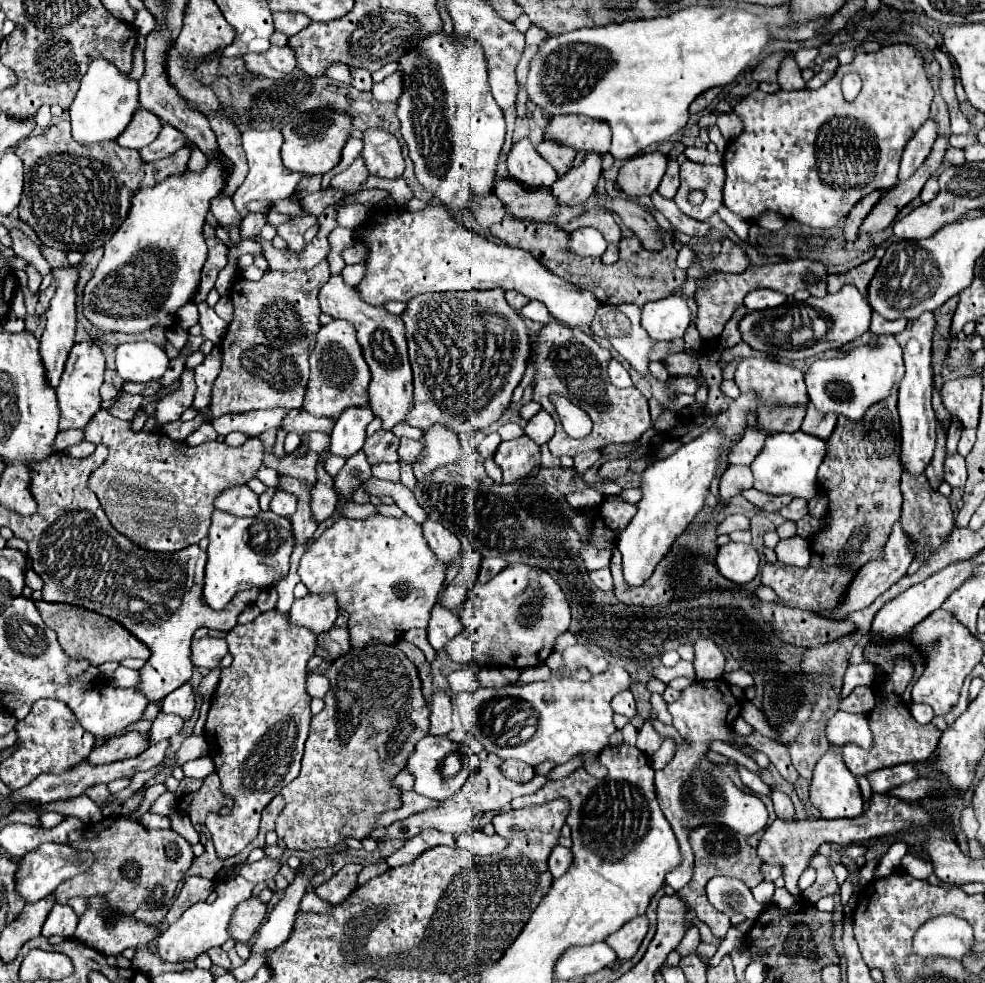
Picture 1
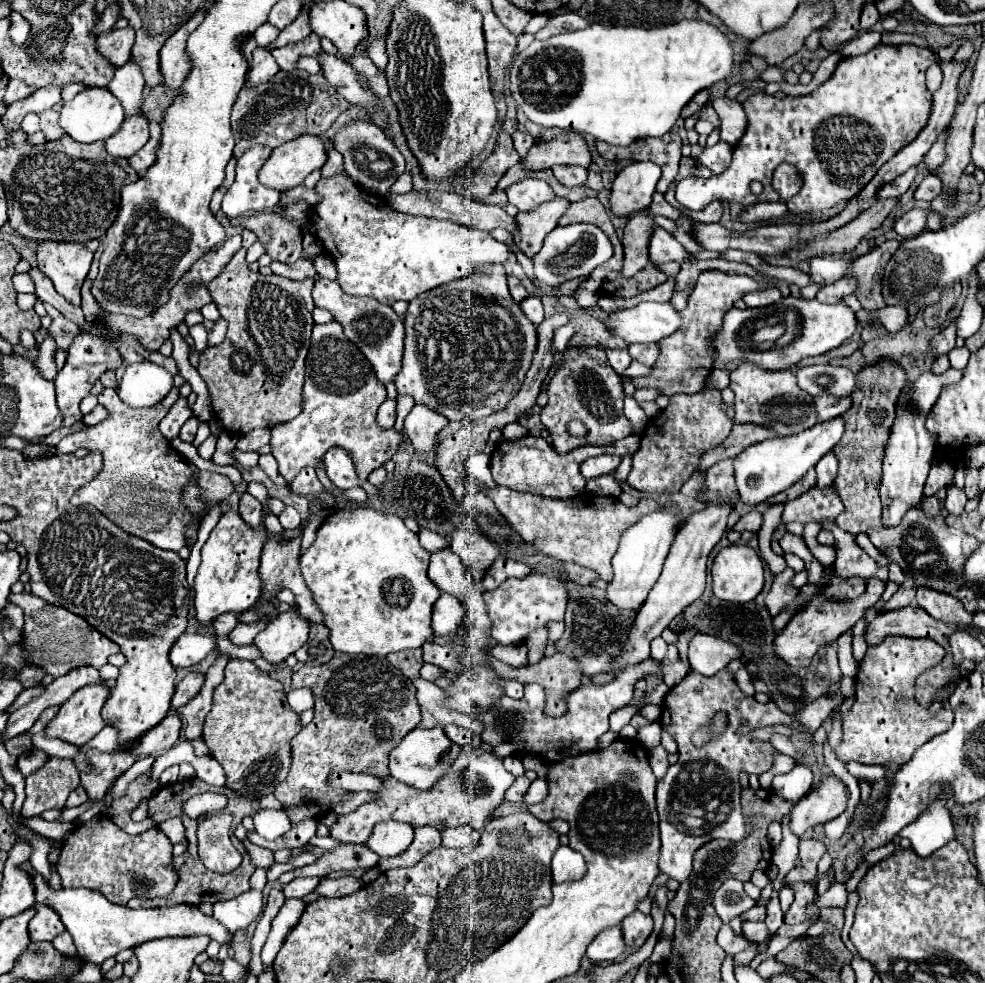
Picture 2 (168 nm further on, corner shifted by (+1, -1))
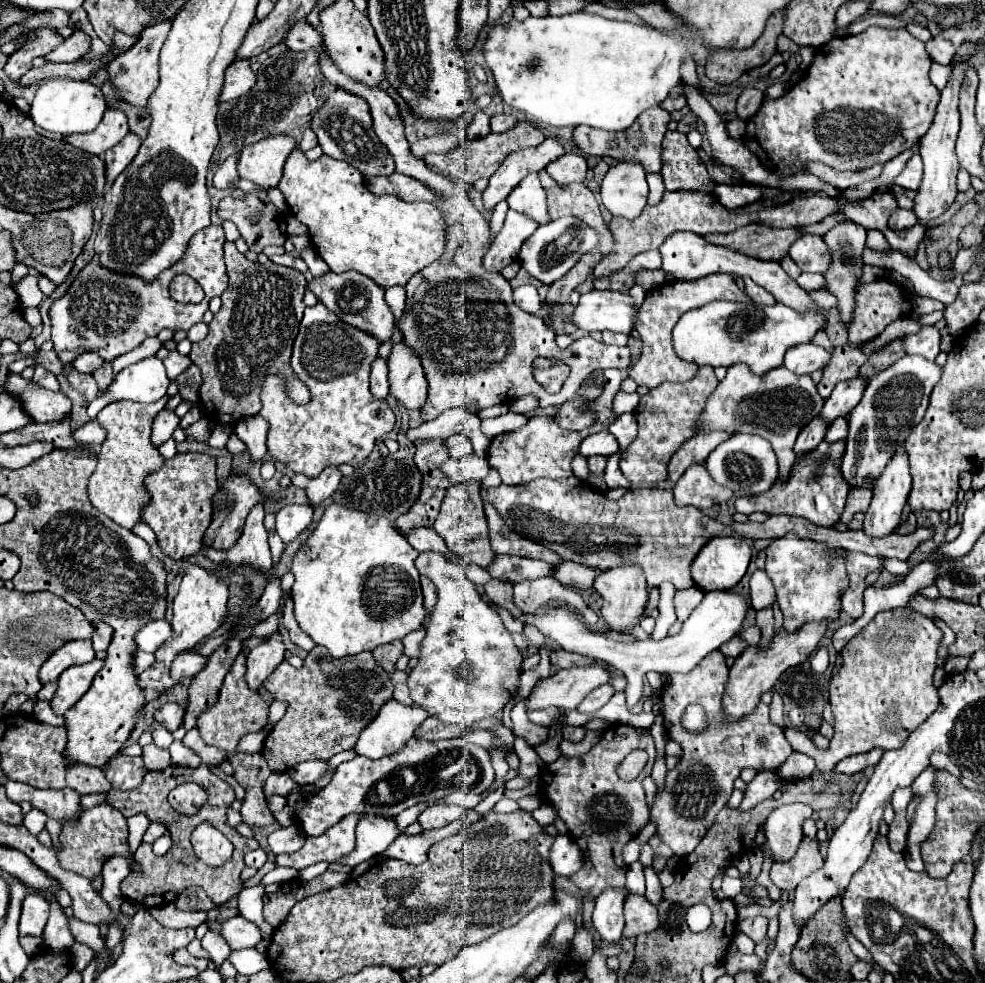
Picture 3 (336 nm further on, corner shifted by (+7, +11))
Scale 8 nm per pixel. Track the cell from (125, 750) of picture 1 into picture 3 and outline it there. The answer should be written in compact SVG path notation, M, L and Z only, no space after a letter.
M170 702L160 706L154 714L154 720L160 722L168 732L174 732L182 724L182 718L184 718L184 708L178 704L170 704Z

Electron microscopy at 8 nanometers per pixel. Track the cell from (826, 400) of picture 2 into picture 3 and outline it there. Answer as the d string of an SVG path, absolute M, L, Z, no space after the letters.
M844 344L844 346L836 346L830 364L824 368L822 380L818 384L818 394L826 400L834 386L838 382L846 382L858 376L858 368L866 362L866 356L862 354L860 348Z

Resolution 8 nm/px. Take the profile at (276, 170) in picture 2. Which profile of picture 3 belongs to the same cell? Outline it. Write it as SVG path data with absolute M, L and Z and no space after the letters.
M286 134L270 136L242 148L238 162L240 178L264 188L276 188L282 178L282 168L294 148L298 148L298 140Z

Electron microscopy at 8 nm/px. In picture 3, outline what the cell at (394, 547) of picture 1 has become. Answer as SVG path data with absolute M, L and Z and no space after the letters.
M342 504L326 506L316 528L296 552L290 568L296 578L290 592L300 628L310 634L316 644L328 648L334 658L374 650L380 644L402 640L406 634L422 628L426 610L422 604L420 572L414 564L416 558L418 552L408 544L406 536L398 534L394 522L370 518L370 514Z

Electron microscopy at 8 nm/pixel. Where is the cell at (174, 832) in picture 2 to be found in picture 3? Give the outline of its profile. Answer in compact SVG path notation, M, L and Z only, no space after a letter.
M152 822L142 840L144 840L144 842L154 842L156 838L160 838L160 836L164 836L164 834L168 834L168 830L164 828L164 824L162 824L162 822Z

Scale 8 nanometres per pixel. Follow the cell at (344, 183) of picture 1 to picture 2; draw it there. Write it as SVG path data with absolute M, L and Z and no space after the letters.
M326 148L326 164L322 166L322 176L334 176L342 170L342 156L334 148Z

